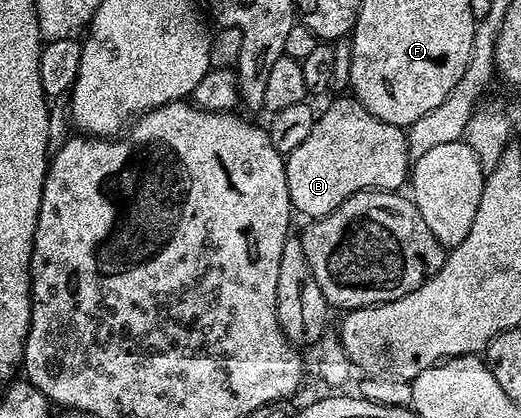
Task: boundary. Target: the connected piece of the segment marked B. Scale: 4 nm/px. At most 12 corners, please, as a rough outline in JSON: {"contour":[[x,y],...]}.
{"contour":[[335,97],[286,156],[292,208],[320,219],[409,179],[407,131]]}

